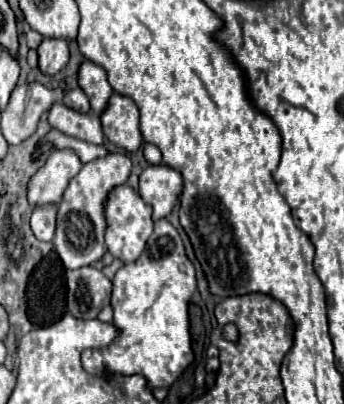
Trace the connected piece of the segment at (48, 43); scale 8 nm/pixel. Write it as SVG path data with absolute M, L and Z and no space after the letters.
M44 39L38 47L38 69L44 75L56 75L68 63L70 51L64 39Z

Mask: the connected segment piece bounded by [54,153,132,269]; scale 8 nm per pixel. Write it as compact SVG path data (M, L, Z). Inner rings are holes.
M110 153L104 159L94 159L86 163L80 173L70 181L64 199L58 207L58 225L54 237L54 249L66 269L80 269L84 265L92 265L108 253L104 243L106 199L114 187L120 187L128 181L130 169L132 163L126 153ZM86 223L90 223L90 227Z

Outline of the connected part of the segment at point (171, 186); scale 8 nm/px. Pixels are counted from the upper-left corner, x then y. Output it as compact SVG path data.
M150 165L140 175L140 197L152 207L152 219L164 219L182 193L182 177L166 165Z

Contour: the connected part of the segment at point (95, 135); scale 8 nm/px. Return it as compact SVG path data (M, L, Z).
M54 103L50 109L50 115L48 115L48 121L54 129L58 129L70 137L76 137L76 139L82 139L82 141L88 141L94 145L104 143L102 123L94 111L78 113L74 109L66 107L64 103Z

